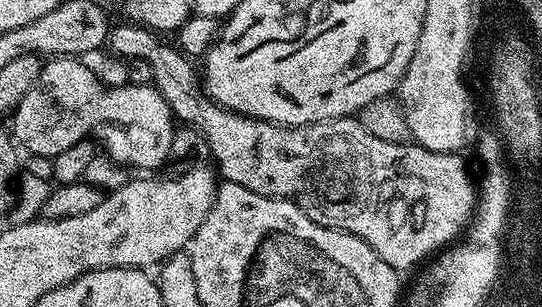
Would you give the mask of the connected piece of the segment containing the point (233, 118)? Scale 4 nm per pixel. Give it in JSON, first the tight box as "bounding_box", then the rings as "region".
{"bounding_box":[107,22,476,270],"region":[[[122,22],[122,25],[116,25],[109,31],[107,45],[109,51],[115,55],[121,56],[128,60],[136,57],[144,60],[148,65],[152,66],[152,84],[153,87],[165,98],[165,101],[173,106],[172,111],[183,125],[192,126],[200,134],[204,134],[204,138],[210,147],[210,154],[213,163],[218,163],[217,171],[222,171],[221,179],[223,181],[235,184],[236,186],[244,186],[244,190],[252,190],[252,194],[264,194],[265,196],[275,196],[281,200],[293,199],[296,206],[300,206],[300,210],[304,210],[304,214],[308,214],[308,218],[312,218],[312,222],[316,222],[325,228],[335,228],[341,232],[352,234],[356,238],[360,238],[364,242],[368,242],[368,246],[372,246],[372,250],[376,250],[376,254],[380,254],[380,258],[384,258],[384,262],[388,262],[388,266],[405,270],[413,264],[421,265],[423,262],[429,261],[431,257],[442,251],[443,248],[454,243],[463,232],[466,231],[468,225],[473,221],[476,215],[476,184],[470,181],[470,172],[466,169],[463,158],[457,152],[433,152],[427,148],[421,148],[416,143],[409,144],[393,144],[392,142],[383,142],[380,138],[376,138],[372,134],[368,134],[368,130],[364,130],[362,123],[356,118],[343,118],[340,120],[325,120],[319,124],[303,124],[301,126],[287,126],[285,124],[273,124],[267,120],[257,120],[251,116],[243,116],[240,112],[233,112],[216,103],[209,94],[207,94],[203,81],[194,73],[191,57],[183,54],[177,47],[160,42],[159,35],[151,32],[149,28],[143,28],[142,25],[136,25],[132,22]]]}

